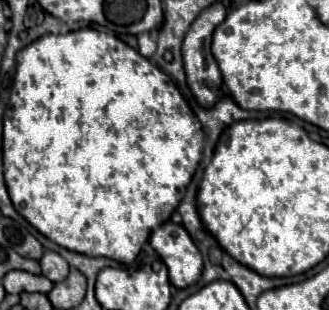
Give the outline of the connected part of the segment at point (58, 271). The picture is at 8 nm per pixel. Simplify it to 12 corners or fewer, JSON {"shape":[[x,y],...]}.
{"shape":[[55,251],[39,259],[43,275],[59,283],[69,263]]}

